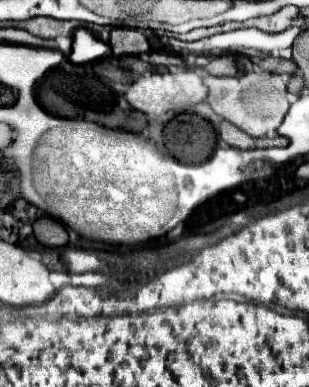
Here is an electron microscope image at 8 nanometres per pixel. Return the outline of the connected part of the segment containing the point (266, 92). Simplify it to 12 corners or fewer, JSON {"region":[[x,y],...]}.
{"region":[[288,75],[204,77],[208,103],[252,137],[290,109]]}

